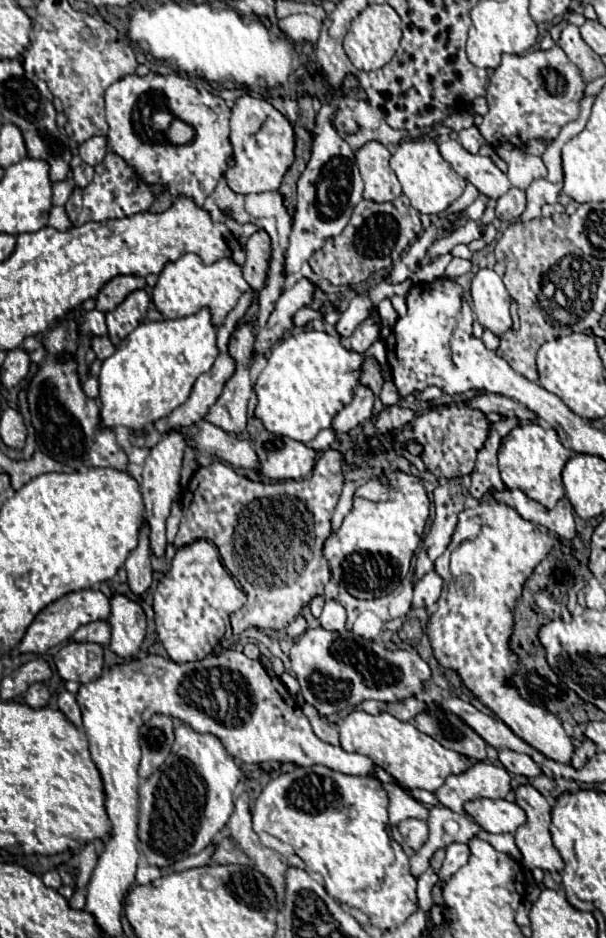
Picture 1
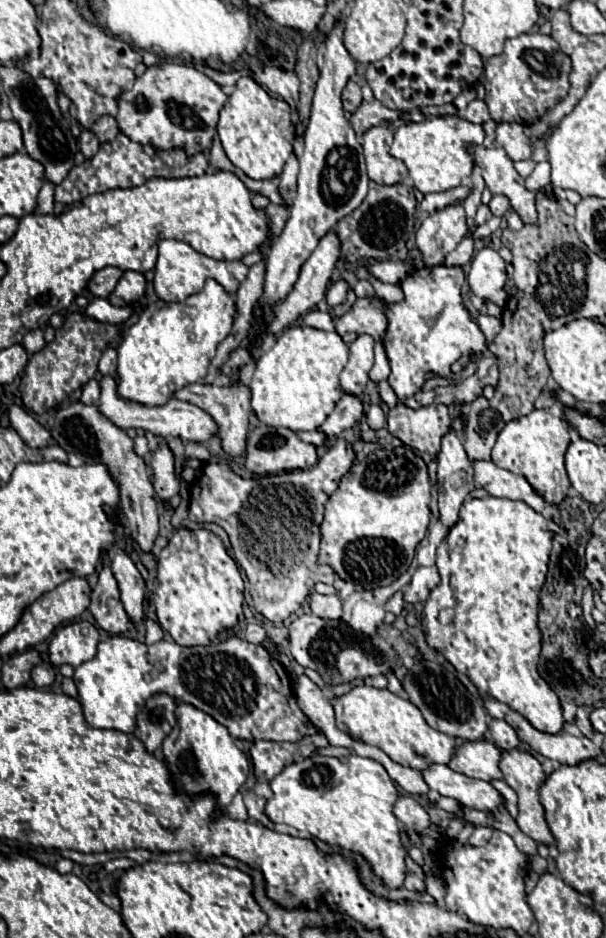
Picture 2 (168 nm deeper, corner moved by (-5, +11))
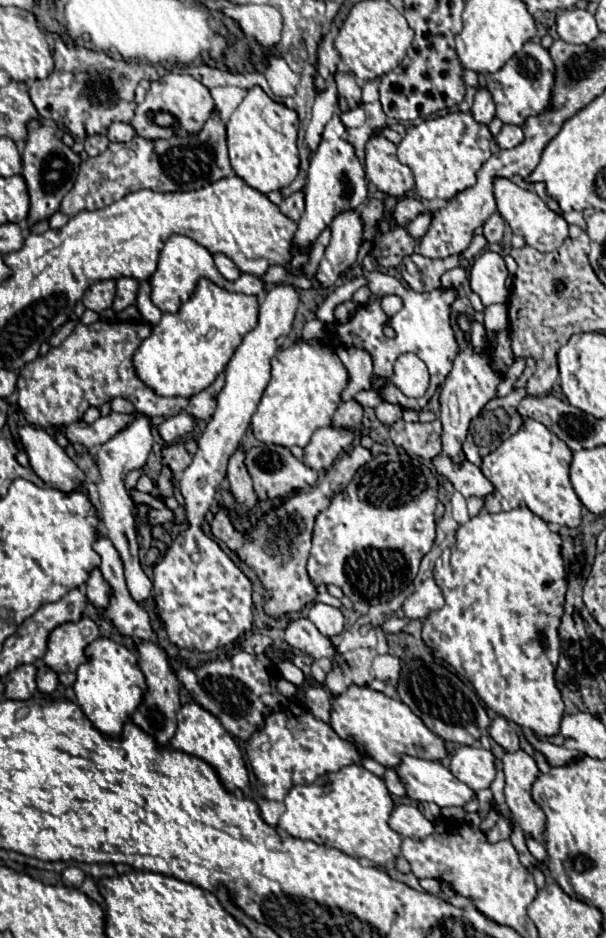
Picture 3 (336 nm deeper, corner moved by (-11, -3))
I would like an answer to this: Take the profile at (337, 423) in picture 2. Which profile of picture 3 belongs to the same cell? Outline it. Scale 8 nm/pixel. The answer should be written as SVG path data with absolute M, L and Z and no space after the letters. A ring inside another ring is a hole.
M328 426L314 432L310 444L304 448L304 464L316 470L326 470L338 458L338 454L354 442L354 432L342 426Z

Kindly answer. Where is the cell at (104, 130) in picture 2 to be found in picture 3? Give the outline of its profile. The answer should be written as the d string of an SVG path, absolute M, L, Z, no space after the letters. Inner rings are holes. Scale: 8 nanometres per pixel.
M116 122L108 128L108 140L110 142L128 142L134 138L134 128L130 124L124 124L124 122Z

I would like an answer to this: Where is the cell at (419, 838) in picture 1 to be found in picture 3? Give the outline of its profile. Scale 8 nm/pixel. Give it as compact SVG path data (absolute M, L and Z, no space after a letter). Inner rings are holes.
M400 804L390 814L390 826L402 836L402 838L426 838L434 832L434 826L430 820L424 818L424 814L414 804Z

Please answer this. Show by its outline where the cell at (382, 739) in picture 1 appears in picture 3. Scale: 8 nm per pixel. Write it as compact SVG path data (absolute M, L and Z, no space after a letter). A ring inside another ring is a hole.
M368 686L348 688L348 692L332 698L330 726L334 728L336 734L344 730L344 734L352 738L352 742L360 750L364 750L366 756L370 756L372 760L380 762L386 768L400 766L404 754L434 762L440 762L442 758L448 756L444 740L430 732L424 726L424 722L402 700L388 698L386 694L374 692ZM338 722L342 722L342 726L338 726Z

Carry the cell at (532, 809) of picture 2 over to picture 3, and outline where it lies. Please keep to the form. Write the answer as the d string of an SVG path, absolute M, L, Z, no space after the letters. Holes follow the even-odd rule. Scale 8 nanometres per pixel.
M518 750L514 754L506 752L502 764L506 774L504 796L512 816L516 818L524 834L542 840L546 830L546 816L532 800L532 784L540 776L536 762L524 750Z

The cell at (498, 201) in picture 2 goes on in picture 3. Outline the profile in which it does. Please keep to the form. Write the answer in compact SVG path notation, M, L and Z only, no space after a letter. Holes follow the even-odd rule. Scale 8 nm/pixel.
M498 212L492 214L492 216L486 220L486 224L484 224L484 236L486 236L486 240L488 240L490 244L500 242L500 238L502 238L502 234L504 234L504 226L506 226L504 218L502 218Z

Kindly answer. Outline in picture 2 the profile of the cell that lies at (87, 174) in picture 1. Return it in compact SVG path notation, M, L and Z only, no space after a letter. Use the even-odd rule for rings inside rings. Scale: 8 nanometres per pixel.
M82 130L80 134L80 150L86 158L92 158L100 148L100 142L98 138L94 138L94 132L92 130Z

